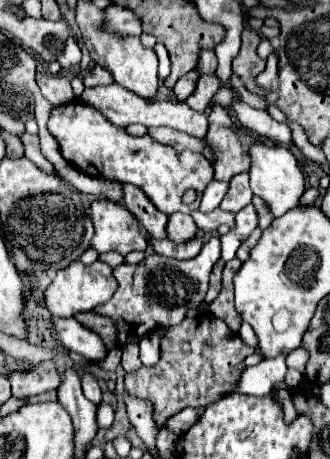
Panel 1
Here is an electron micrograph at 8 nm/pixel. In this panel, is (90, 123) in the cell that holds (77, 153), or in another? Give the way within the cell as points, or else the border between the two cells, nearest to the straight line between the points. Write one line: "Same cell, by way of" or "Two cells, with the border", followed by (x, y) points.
Same cell, by way of (81, 137)

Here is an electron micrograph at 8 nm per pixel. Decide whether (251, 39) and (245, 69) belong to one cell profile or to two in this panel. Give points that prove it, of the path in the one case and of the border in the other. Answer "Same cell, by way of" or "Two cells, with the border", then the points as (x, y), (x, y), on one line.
Same cell, by way of (250, 54)

